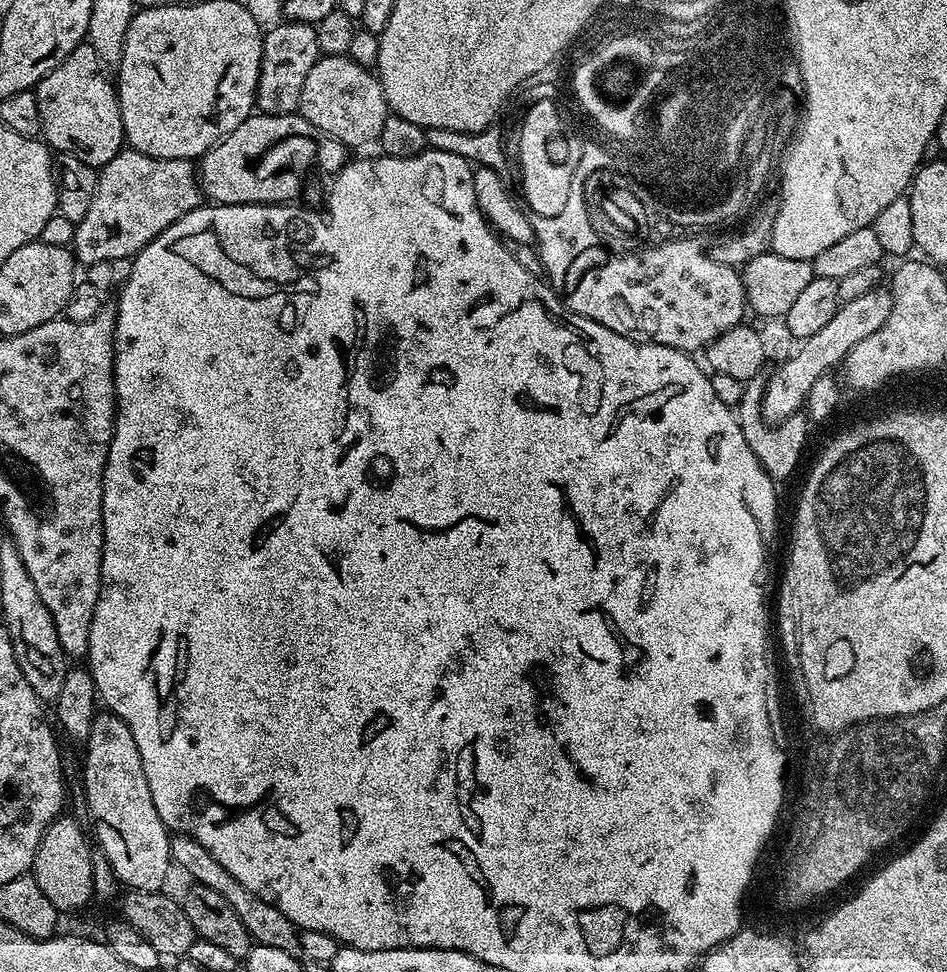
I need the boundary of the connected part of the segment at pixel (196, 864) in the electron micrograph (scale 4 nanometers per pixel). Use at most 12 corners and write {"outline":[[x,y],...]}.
{"outline":[[171,837],[175,867],[218,890],[255,943],[300,952],[282,910],[230,878],[194,838]]}

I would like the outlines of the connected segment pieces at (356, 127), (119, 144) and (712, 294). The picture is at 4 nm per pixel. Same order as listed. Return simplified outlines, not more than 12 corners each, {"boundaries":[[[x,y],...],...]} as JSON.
{"boundaries":[[[321,55],[298,112],[355,150],[390,109],[375,71]],[[82,43],[35,86],[49,149],[100,170],[125,147],[117,89]],[[694,241],[609,255],[568,309],[689,354],[745,319]]]}

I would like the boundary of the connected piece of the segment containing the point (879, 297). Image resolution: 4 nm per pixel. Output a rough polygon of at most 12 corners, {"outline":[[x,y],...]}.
{"outline":[[877,286],[840,309],[766,380],[764,419],[805,407],[829,375],[890,318]]}

